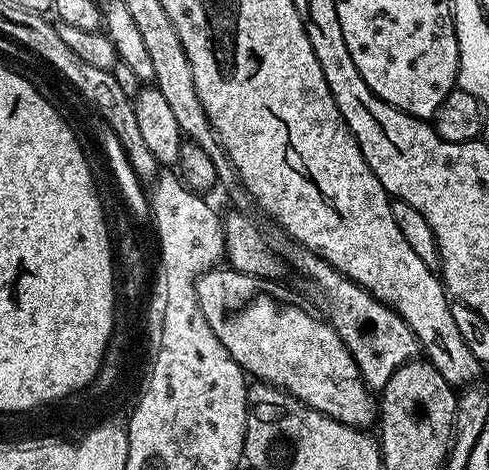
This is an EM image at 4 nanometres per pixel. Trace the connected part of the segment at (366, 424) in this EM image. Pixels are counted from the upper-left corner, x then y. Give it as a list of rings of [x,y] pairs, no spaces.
[[[230,267],[210,269],[195,281],[199,310],[205,315],[213,335],[243,368],[244,374],[284,389],[289,396],[321,411],[321,415],[329,415],[354,429],[370,430],[377,421],[377,397],[363,382],[353,355],[347,350],[337,331],[322,316],[314,312],[311,314],[309,310],[302,309],[291,301],[274,297],[271,294],[271,285],[270,280],[236,273]]]

